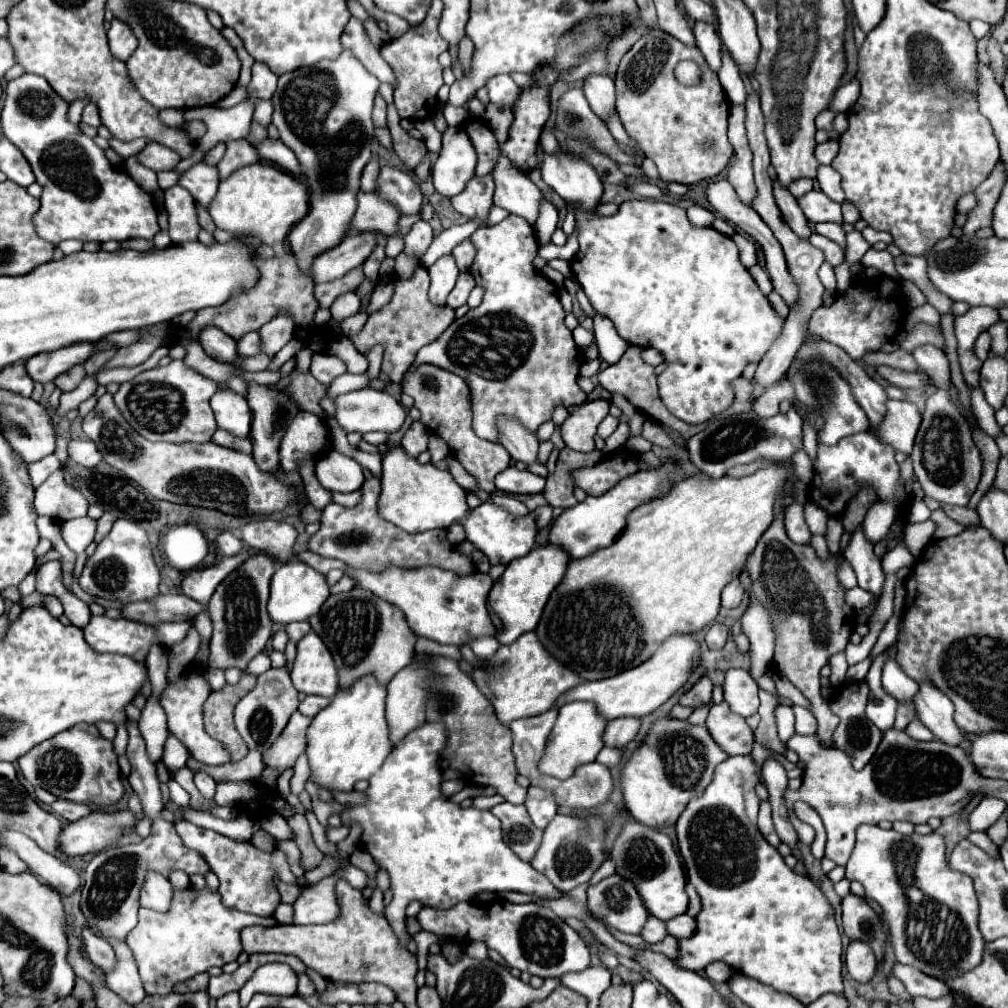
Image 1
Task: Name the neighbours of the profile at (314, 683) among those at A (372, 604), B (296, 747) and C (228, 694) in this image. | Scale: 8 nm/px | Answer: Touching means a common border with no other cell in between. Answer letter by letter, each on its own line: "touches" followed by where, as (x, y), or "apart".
A: touches (331, 655)
B: apart
C: apart

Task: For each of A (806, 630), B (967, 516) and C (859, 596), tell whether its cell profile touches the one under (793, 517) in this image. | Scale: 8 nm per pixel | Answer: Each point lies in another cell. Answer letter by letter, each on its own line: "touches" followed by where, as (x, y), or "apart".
A: touches (789, 536)
B: apart
C: apart

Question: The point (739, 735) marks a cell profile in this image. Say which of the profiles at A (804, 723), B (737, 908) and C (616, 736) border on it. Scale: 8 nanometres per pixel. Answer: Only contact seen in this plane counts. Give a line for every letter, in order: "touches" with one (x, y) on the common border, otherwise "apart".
A: apart
B: touches (739, 754)
C: apart

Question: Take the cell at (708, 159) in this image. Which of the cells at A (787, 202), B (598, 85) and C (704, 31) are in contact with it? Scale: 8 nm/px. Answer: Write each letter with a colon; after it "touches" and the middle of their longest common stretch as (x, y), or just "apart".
A: apart
B: touches (615, 95)
C: touches (705, 60)

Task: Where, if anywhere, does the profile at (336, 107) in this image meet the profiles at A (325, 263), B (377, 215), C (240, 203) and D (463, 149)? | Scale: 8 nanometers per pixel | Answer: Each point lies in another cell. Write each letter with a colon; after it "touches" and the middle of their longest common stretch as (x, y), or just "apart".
A: touches (324, 251)
B: touches (356, 207)
C: touches (307, 210)
D: apart

